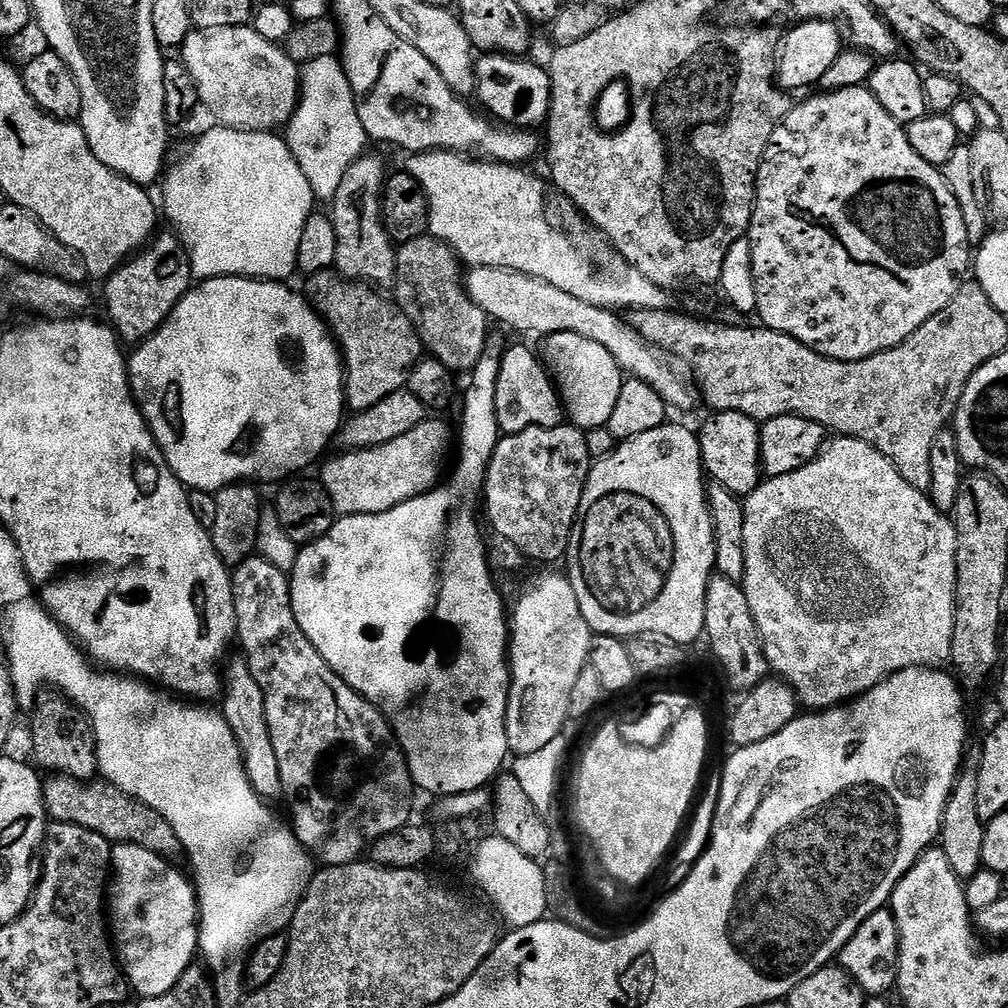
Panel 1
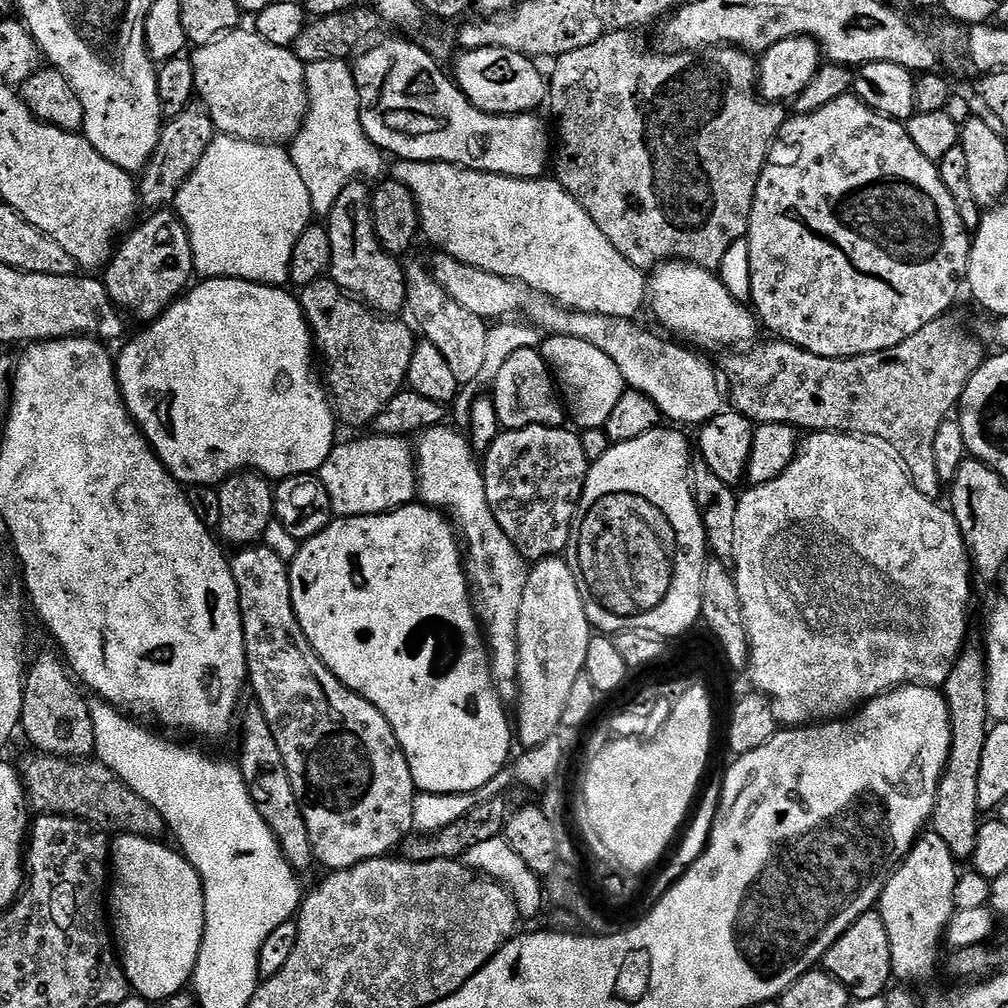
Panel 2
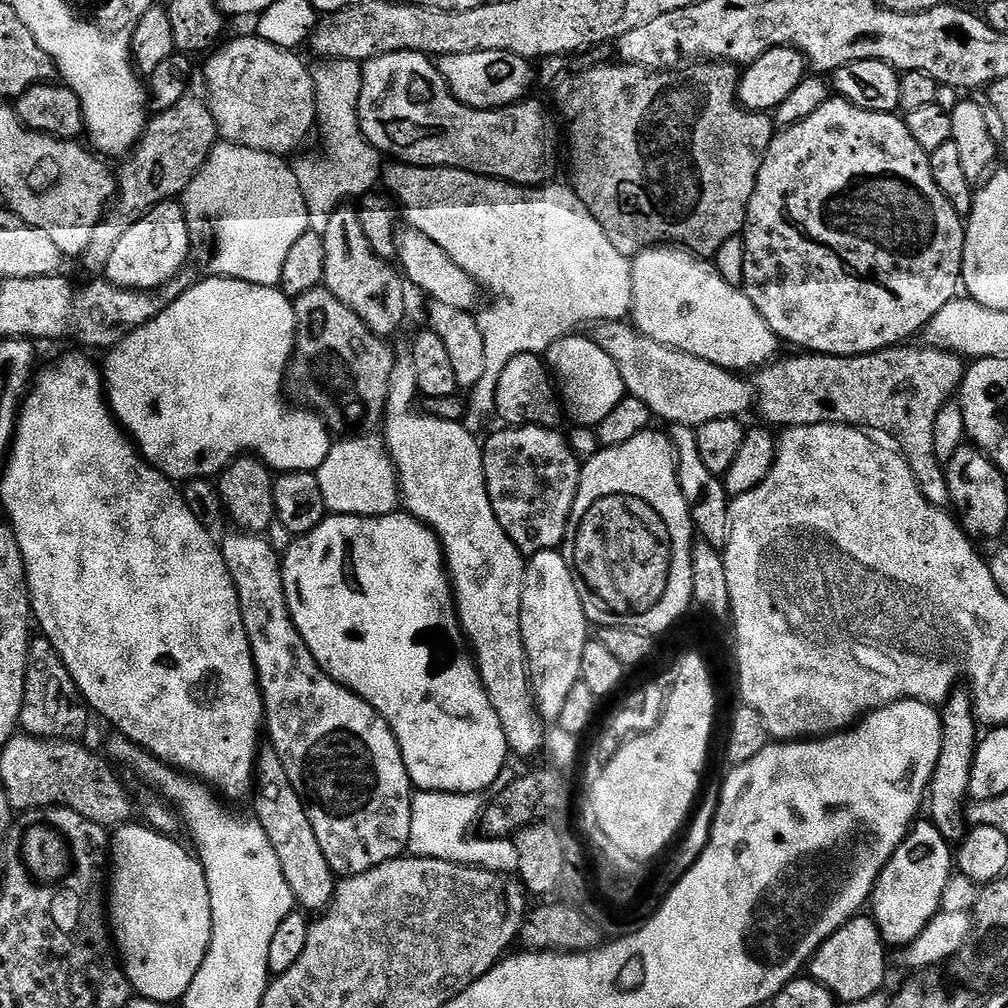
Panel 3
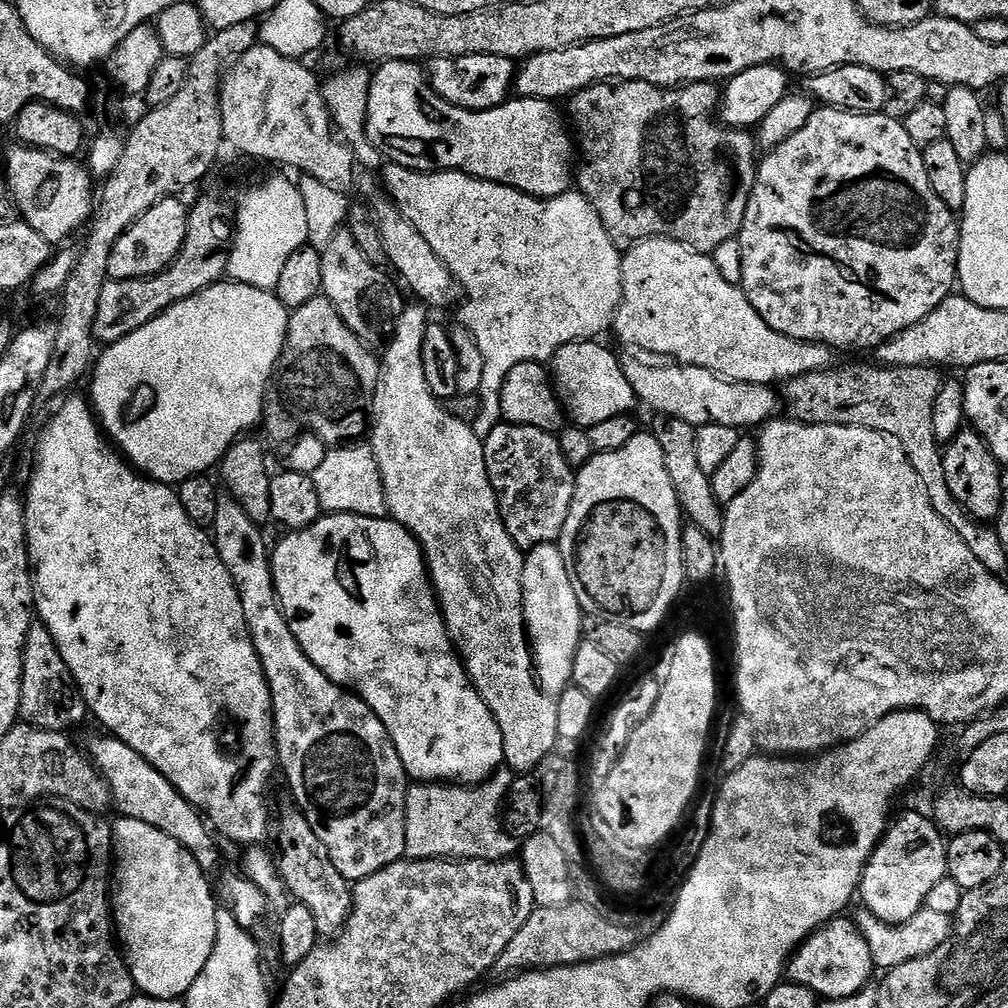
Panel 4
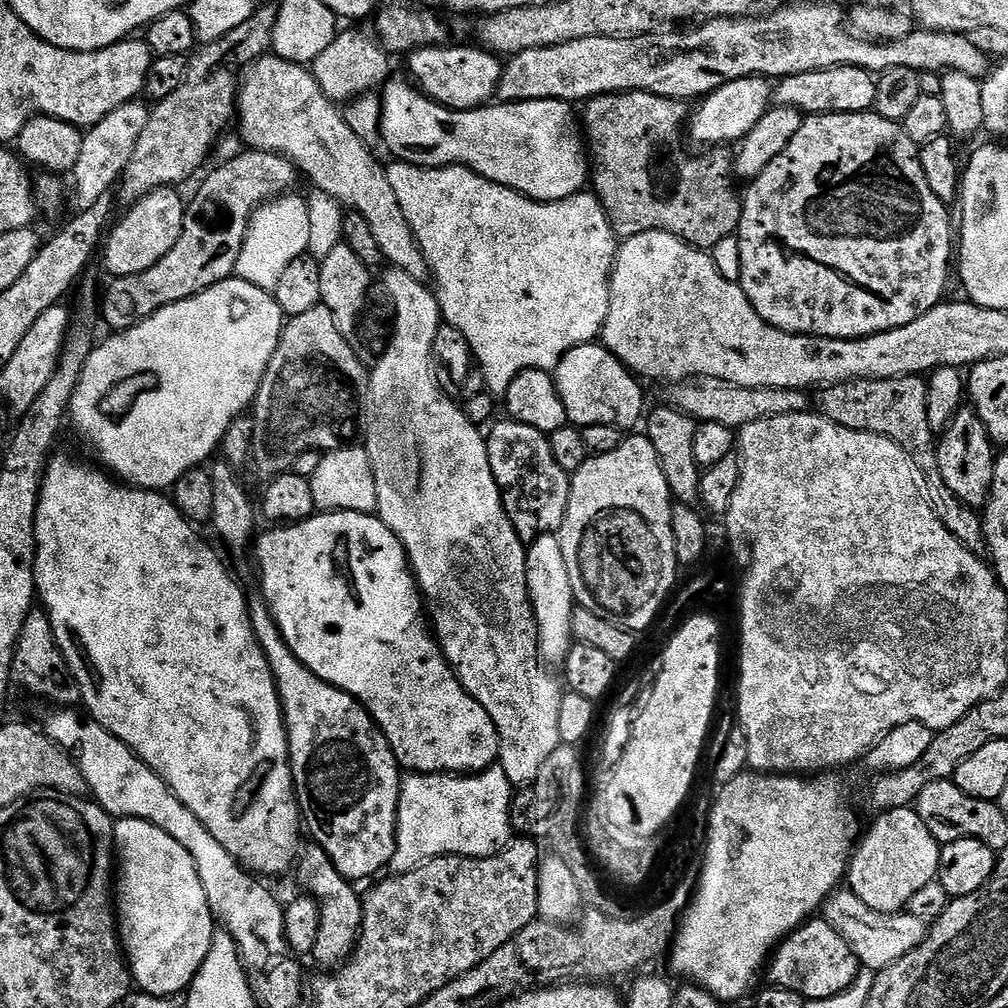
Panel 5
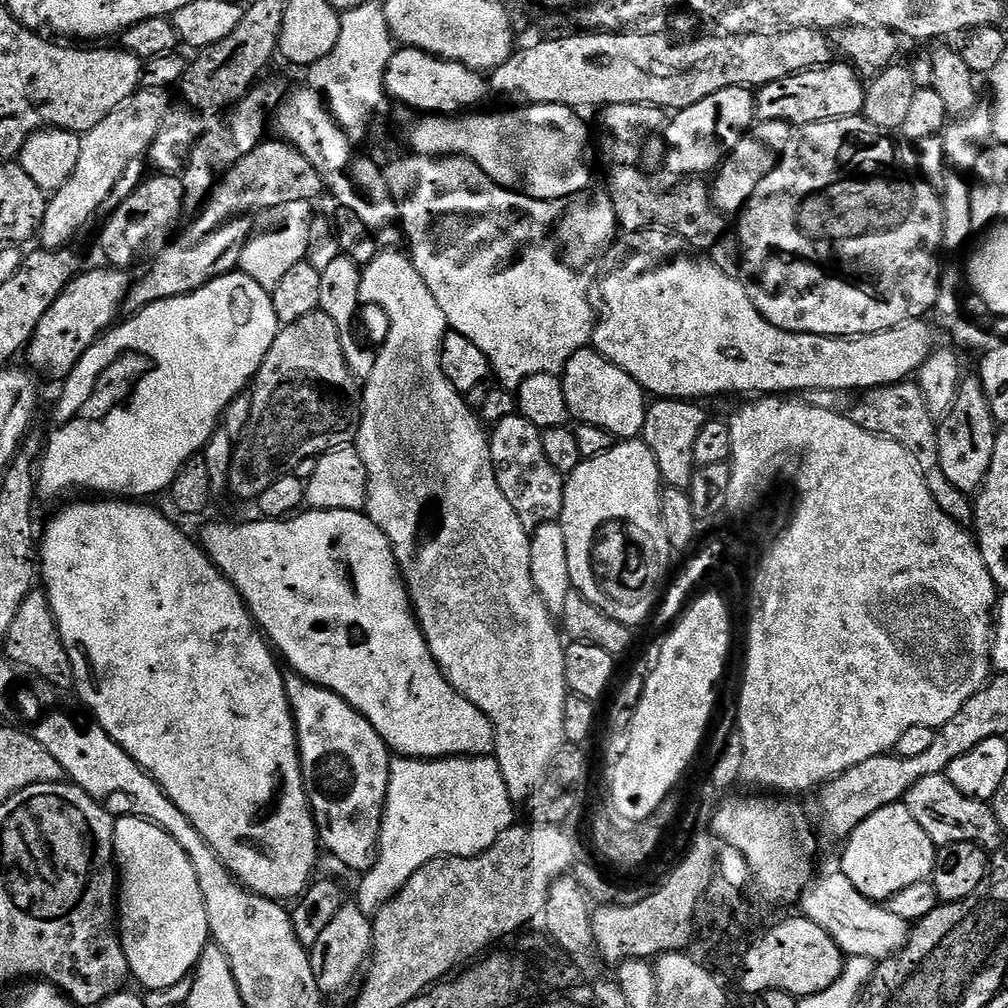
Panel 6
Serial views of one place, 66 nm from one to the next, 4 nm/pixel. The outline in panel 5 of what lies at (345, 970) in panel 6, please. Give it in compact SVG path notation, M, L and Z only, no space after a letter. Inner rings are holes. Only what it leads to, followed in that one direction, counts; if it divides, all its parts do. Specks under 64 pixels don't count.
M308 842L301 847L298 859L294 865L294 877L301 884L307 895L314 897L320 904L320 929L318 930L318 942L310 954L311 959L316 959L321 964L321 969L336 970L347 965L351 961L360 942L360 928L364 925L364 902L361 893L355 892L353 881L348 880L330 862L326 850L322 850L315 842Z

